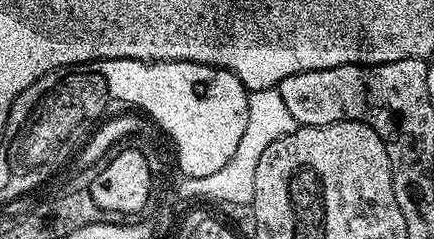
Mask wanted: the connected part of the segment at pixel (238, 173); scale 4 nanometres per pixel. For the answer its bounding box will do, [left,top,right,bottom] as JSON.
[184,88,300,204]

